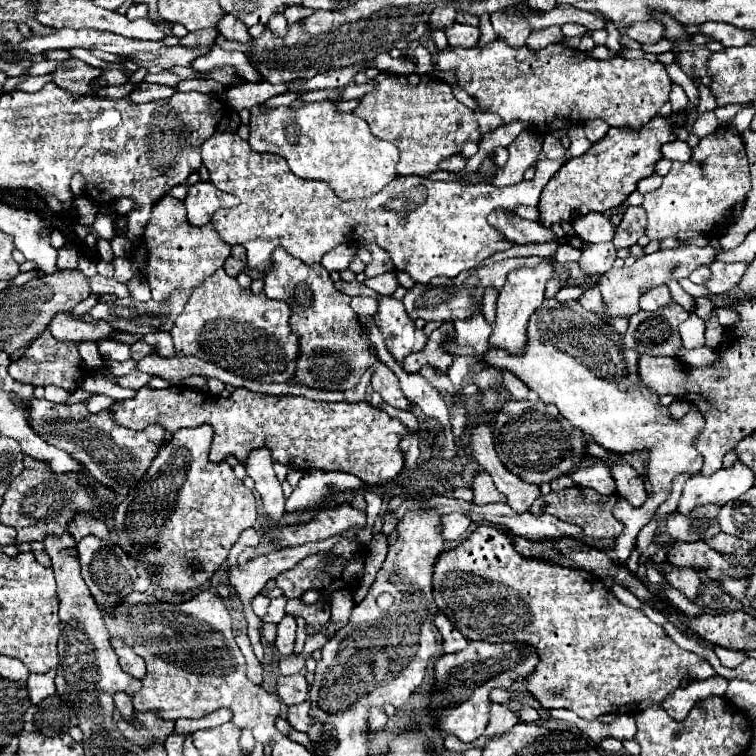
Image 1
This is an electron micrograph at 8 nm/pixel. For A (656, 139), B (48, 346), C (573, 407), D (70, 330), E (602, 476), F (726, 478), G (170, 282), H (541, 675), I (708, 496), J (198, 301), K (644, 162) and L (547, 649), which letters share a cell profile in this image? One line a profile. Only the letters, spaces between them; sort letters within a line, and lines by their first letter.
A K
B
C
D
E
F I
G
H L
J

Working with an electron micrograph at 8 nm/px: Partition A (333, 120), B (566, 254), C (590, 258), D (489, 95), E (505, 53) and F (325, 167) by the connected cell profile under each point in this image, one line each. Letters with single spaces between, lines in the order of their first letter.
A F
B
C
D E

